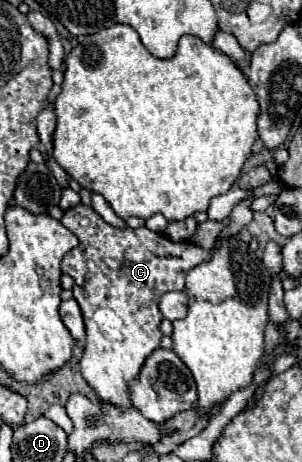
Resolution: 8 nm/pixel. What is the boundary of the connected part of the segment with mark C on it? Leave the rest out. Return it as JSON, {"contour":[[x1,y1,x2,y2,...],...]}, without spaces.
{"contour":[[243,201,231,211,229,225,221,229,211,251,189,241,173,243,169,237,153,233,147,227,115,229,83,203,65,211,61,223,79,239,79,245,61,261,61,271,75,279,73,295,87,329,87,345,79,365,83,379,103,403,121,409,131,407,129,381,139,377,145,359,159,347,163,337,159,331,163,315,157,307,161,295,185,289,185,275,193,267,209,261,223,239,235,237,253,219,249,205,251,201]]}

